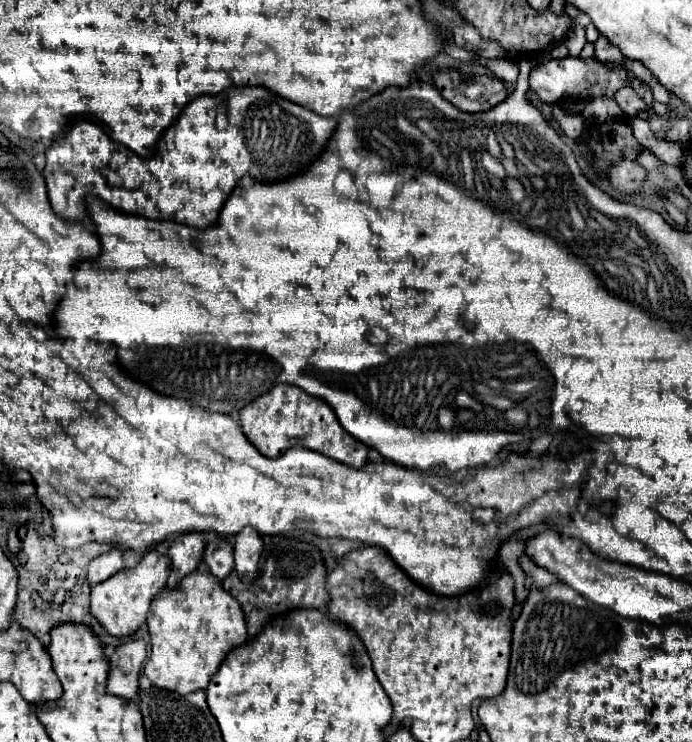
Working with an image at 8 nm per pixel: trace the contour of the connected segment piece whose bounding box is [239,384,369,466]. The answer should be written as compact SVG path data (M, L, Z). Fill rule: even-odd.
M281 384L281 386L275 386L269 394L263 394L261 398L253 400L249 406L245 406L245 410L239 412L239 424L247 440L263 456L275 456L275 454L279 456L279 452L299 444L299 446L317 450L325 456L333 456L335 460L349 466L363 466L369 460L367 458L369 448L365 448L357 438L353 438L341 428L331 406L321 398L305 394L297 386ZM288 434L291 434L293 439L286 437Z

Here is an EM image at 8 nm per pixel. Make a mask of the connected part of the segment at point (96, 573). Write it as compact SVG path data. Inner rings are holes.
M113 548L113 550L109 550L109 552L101 554L101 556L97 556L89 564L89 572L87 572L89 584L99 584L99 582L107 580L115 572L119 572L123 566L125 566L125 558L123 558L123 552L117 550L117 548Z

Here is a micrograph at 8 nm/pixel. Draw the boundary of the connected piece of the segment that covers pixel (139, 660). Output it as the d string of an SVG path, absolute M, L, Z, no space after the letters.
M143 638L129 640L115 648L115 652L109 658L111 672L107 680L109 694L117 694L121 698L133 698L139 690L137 678L141 672L141 666L147 656L147 644Z

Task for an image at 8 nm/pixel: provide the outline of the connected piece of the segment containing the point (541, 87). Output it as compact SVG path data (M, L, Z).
M567 56L563 60L549 60L547 64L535 66L529 72L529 86L535 90L537 98L543 102L559 102L561 98L595 98L595 96L613 96L621 86L627 84L627 74L621 68L611 68L599 60L581 60Z

